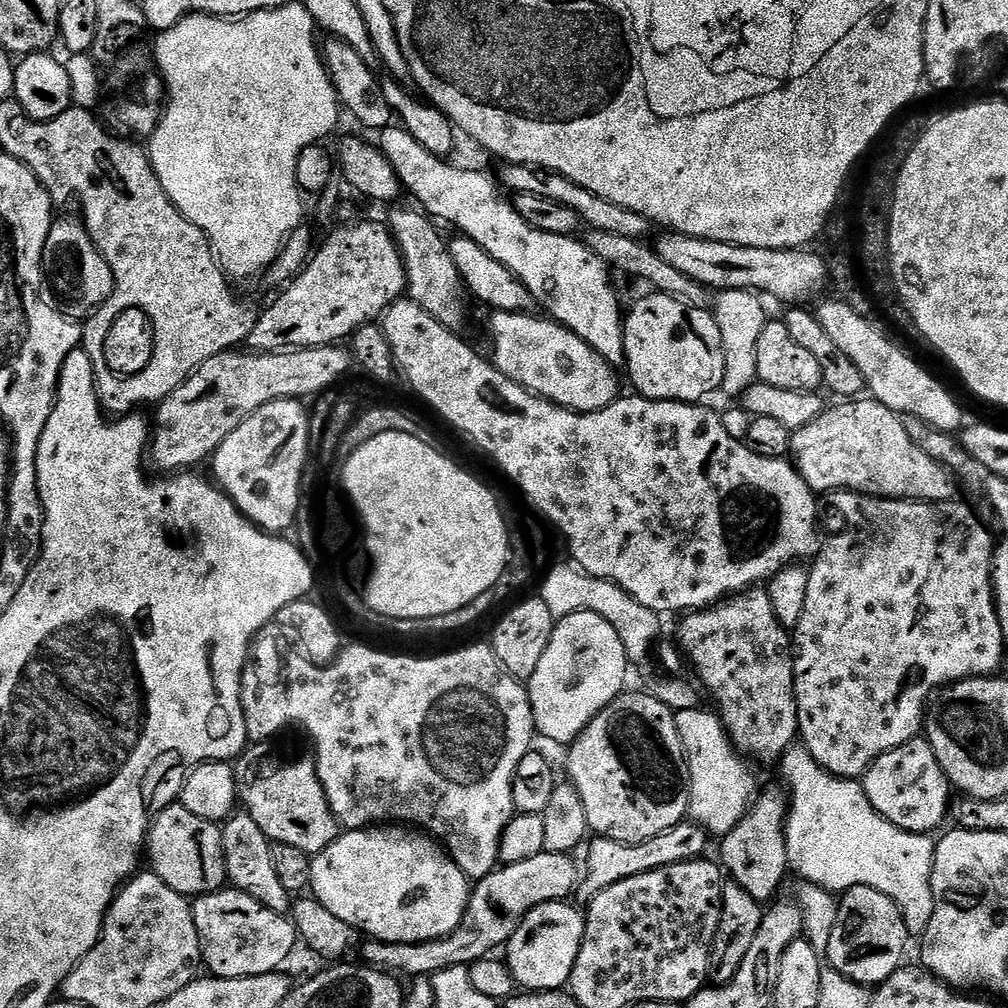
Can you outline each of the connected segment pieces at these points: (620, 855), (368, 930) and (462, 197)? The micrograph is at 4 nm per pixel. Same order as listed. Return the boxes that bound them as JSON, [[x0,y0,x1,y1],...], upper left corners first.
[[578,822,710,902],[310,826,470,944],[378,126,624,366]]

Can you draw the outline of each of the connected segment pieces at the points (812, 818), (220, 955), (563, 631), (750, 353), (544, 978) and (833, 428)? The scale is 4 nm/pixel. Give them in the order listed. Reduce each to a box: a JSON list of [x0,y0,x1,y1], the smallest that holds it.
[[782,746,936,937],[191,890,298,978],[526,612,630,745],[714,292,770,397],[506,900,586,992],[791,398,958,504]]

